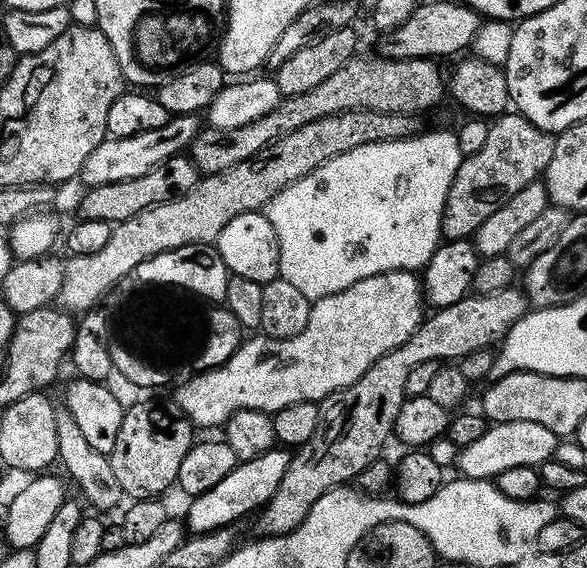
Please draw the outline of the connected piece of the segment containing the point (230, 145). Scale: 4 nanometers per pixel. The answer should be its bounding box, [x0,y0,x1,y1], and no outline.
[188,56,448,175]

